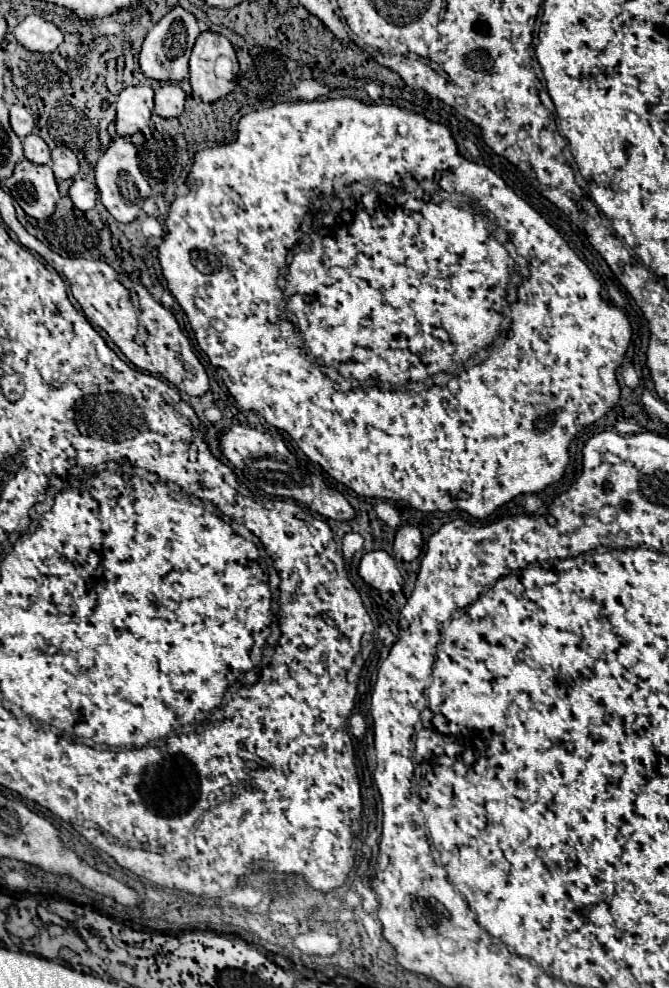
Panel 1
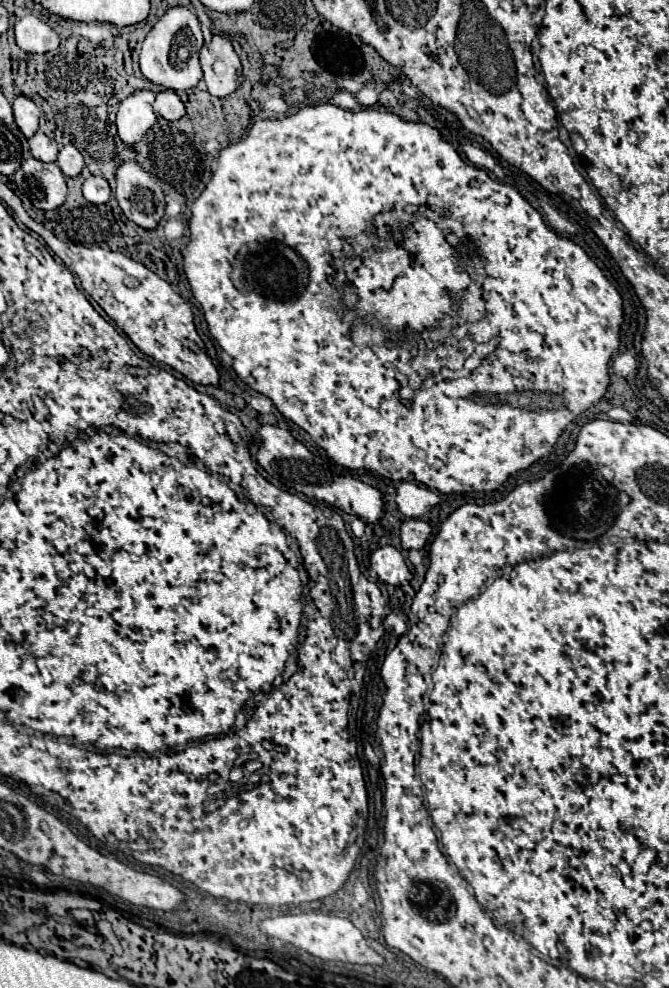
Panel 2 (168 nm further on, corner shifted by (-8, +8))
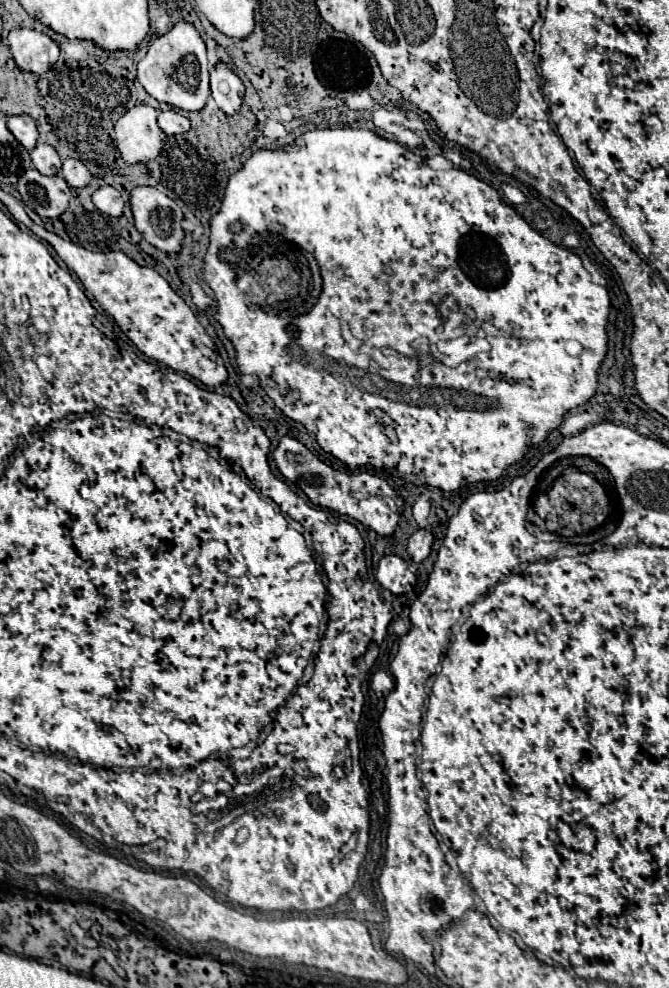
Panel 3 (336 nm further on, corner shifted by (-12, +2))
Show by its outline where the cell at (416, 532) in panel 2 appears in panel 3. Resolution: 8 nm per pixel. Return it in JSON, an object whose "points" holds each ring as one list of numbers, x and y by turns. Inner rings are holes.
{"points":[[417,530,415,534,411,534,407,542,407,554,411,556,413,562,423,562,431,552,431,544,433,544,433,534,427,530]]}

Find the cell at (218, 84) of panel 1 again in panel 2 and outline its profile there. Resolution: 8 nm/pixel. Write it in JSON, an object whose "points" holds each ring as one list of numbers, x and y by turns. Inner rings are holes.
{"points":[[215,34,211,42,205,42,199,60,203,66,203,80,211,96,225,98,243,82,243,70,239,56,229,38]]}

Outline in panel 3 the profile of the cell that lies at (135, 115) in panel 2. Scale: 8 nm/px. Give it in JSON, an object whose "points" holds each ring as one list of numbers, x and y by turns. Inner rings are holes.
{"points":[[135,106,115,122,115,142,127,164,155,160,163,148,163,132,157,126,157,110]]}

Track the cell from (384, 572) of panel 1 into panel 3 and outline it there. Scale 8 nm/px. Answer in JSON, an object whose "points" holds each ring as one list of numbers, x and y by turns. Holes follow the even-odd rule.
{"points":[[399,556,381,558,375,578,385,590,393,594,407,594,415,586,415,574,409,570,407,562]]}

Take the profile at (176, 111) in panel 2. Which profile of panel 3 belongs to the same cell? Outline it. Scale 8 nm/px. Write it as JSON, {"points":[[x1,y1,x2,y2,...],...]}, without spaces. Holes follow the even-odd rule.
{"points":[[163,110,161,114,159,114,159,128,167,134,167,136,175,136,175,134,183,134,183,132,187,132,189,130,189,120,183,116,183,114,179,114,179,112,175,112,175,110]]}

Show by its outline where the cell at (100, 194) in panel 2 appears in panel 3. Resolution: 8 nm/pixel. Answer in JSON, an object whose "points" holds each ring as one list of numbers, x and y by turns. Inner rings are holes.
{"points":[[101,186,93,196,93,204,103,214,109,214,109,216,115,216,115,218,119,218,125,210,125,200,121,198,121,194,113,186]]}

